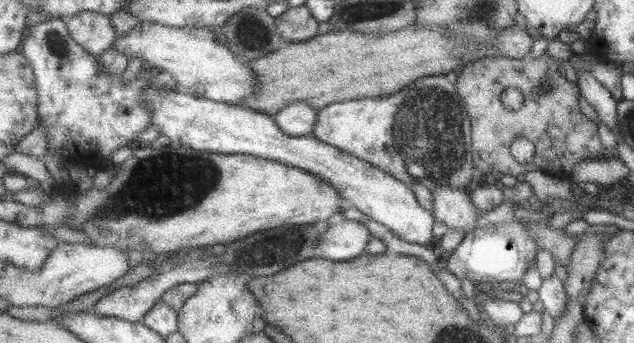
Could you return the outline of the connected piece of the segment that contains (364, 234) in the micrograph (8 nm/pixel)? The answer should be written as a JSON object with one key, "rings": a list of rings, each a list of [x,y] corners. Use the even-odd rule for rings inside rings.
{"rings":[[[347,219],[327,226],[321,233],[317,256],[333,261],[349,261],[366,253],[372,239],[363,222]]]}

